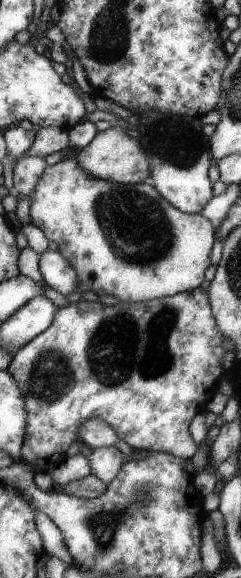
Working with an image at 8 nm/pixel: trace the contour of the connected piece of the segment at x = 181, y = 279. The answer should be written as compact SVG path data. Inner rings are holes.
M72 157L65 158L58 162L58 164L54 164L54 166L47 166L46 170L44 170L44 174L42 174L42 178L40 178L40 182L36 186L36 192L34 192L30 202L30 214L32 224L44 232L44 236L46 236L48 241L54 241L58 244L59 252L62 256L66 256L70 260L70 264L78 270L78 276L81 277L81 287L67 297L71 303L76 304L81 300L100 295L101 293L114 296L123 302L141 302L177 295L180 293L180 290L193 291L204 280L204 270L210 266L210 248L213 248L213 245L216 243L214 226L204 216L200 216L198 213L182 213L180 209L175 208L169 201L166 201L153 185L146 185L145 183L122 185L95 179L86 173L85 170L82 170L80 162Z

